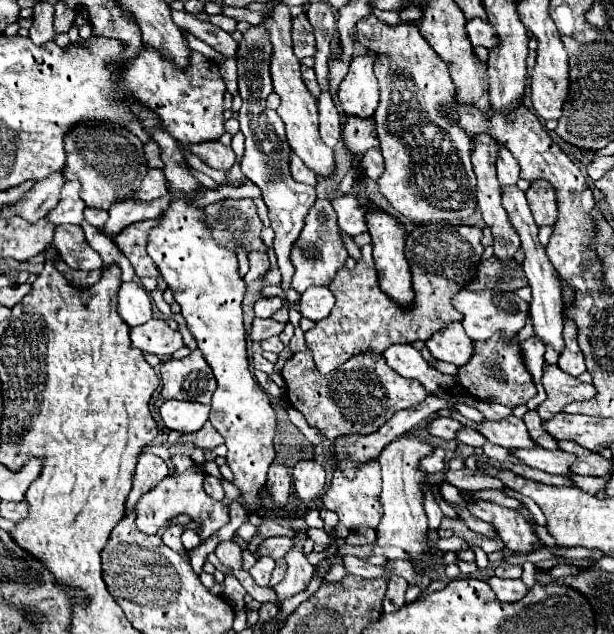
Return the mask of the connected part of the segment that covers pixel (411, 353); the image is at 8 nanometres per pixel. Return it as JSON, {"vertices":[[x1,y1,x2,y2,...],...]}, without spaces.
{"vertices":[[407,343,387,347,383,351,383,355,391,369,395,369,401,377,419,381,427,393,449,391,455,387,455,379,451,375,443,375,443,373,431,369,429,363,421,357,421,353]]}

